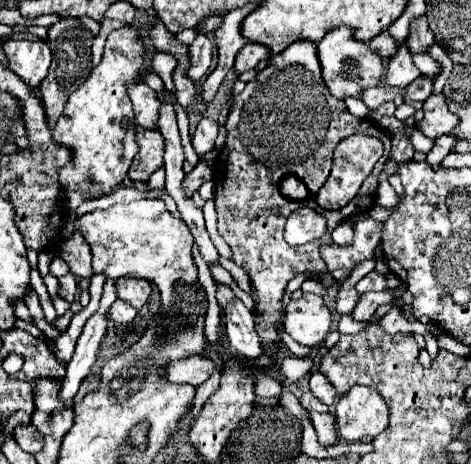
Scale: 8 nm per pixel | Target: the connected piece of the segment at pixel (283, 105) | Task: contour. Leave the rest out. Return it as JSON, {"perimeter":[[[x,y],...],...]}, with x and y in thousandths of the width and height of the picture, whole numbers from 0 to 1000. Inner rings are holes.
{"perimeter":[[[626,88],[626,97],[614,97],[601,114],[580,119],[575,123],[575,140],[558,153],[546,157],[546,166],[537,175],[524,179],[524,188],[495,213],[482,265],[482,304],[473,313],[473,321],[465,325],[461,343],[456,343],[456,364],[452,364],[452,390],[456,390],[456,450],[461,450],[461,494],[465,506],[482,519],[482,528],[490,532],[495,545],[495,563],[520,580],[520,588],[529,593],[529,606],[537,614],[537,675],[541,675],[541,709],[550,718],[554,731],[554,748],[567,744],[588,744],[592,739],[592,700],[601,696],[601,631],[609,610],[643,584],[665,584],[665,588],[690,588],[690,563],[677,554],[677,528],[682,524],[652,524],[643,532],[618,532],[614,524],[605,524],[601,515],[601,489],[609,468],[639,450],[643,442],[673,450],[690,476],[694,476],[694,498],[686,506],[686,528],[703,524],[703,498],[724,485],[724,476],[758,468],[758,463],[775,463],[771,455],[783,455],[796,442],[796,425],[800,425],[800,377],[788,377],[783,394],[775,394],[762,412],[762,420],[732,442],[720,455],[686,455],[669,433],[614,433],[609,425],[601,425],[592,416],[592,390],[597,381],[622,373],[631,377],[652,407],[669,420],[677,412],[677,403],[686,403],[686,394],[694,390],[694,377],[703,369],[703,343],[707,343],[707,321],[715,317],[715,308],[741,291],[792,291],[800,295],[813,317],[817,317],[817,334],[809,347],[822,343],[826,325],[830,325],[830,300],[826,291],[800,274],[792,261],[775,256],[766,261],[762,252],[745,248],[737,239],[737,226],[724,213],[711,213],[694,183],[682,170],[682,144],[677,144],[677,127],[673,127],[673,101],[660,88]]]}

